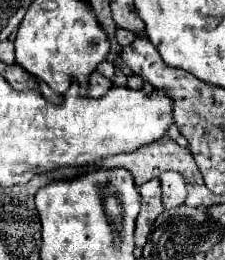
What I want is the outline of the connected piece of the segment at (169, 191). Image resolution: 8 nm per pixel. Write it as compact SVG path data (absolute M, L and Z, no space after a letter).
M167 171L165 175L161 175L161 191L163 191L163 207L165 209L175 209L175 207L183 205L185 197L187 197L185 181L175 171Z

